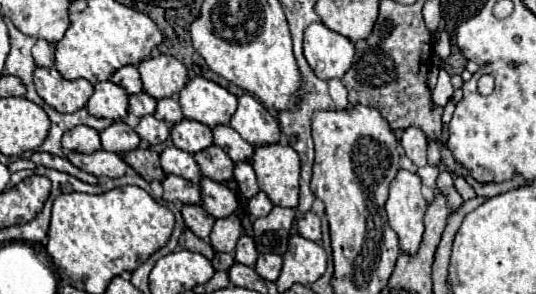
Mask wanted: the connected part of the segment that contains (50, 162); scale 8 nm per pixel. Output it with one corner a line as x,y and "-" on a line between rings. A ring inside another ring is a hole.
34,152
34,154
32,154
32,162
36,162
38,166
44,166
44,168
54,168
54,170
66,172
66,174
70,174
70,176
76,176
76,178
78,178
78,180
82,180
82,182
88,182
88,184
98,184
98,178
96,178
96,176
82,172
82,170
80,170
80,168
76,168
70,160
60,158
60,156
54,156
54,154

